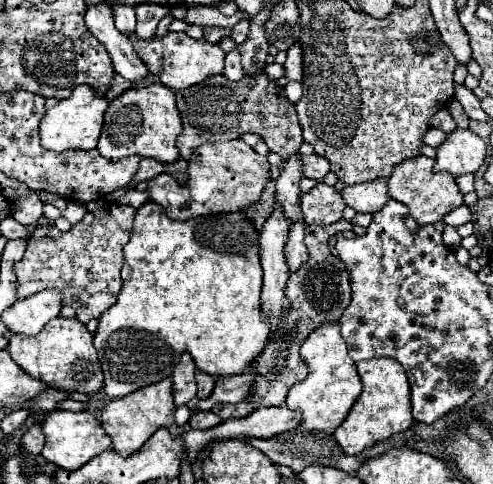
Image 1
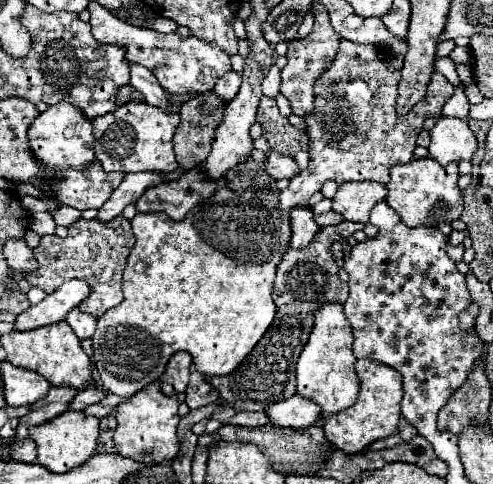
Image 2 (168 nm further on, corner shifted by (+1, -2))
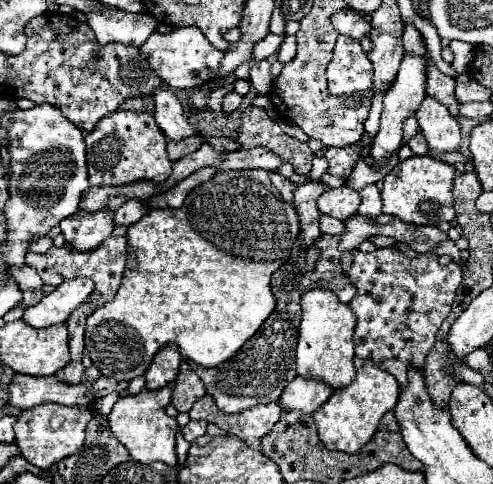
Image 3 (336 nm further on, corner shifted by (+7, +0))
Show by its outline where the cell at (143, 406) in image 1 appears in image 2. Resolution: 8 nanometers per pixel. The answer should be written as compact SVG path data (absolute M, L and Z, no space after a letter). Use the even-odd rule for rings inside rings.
M150 383L146 389L138 391L130 401L120 403L116 407L118 429L114 433L114 445L122 457L130 457L140 463L158 465L164 461L172 461L178 455L178 399L172 395L164 395L160 391L160 383Z

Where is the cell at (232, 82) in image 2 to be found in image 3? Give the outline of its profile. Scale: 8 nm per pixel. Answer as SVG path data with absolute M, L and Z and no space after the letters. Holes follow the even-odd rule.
M230 91L222 97L222 109L226 113L234 113L236 109L240 109L240 103L242 103L242 95L238 95L236 91Z

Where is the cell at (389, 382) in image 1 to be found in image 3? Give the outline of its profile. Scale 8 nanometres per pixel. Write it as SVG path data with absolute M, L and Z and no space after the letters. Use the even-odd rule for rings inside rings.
M354 357L356 379L342 391L334 391L332 397L312 415L320 441L330 451L344 451L344 453L358 453L376 433L378 423L384 413L392 411L398 403L398 383L394 375L382 371L368 359Z

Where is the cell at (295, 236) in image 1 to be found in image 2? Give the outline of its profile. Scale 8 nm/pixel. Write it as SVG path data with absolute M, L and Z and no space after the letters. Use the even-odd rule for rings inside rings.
M296 205L290 211L290 217L292 217L292 241L290 241L290 247L302 249L314 239L314 235L318 233L320 227L314 221L312 209L306 207L306 205Z

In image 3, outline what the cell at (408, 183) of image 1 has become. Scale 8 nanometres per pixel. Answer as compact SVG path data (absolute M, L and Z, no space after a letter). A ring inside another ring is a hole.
M414 155L406 161L400 161L382 181L382 191L380 191L384 199L382 213L414 225L438 225L440 221L452 221L456 215L454 195L452 195L454 177L456 177L454 165L434 159L430 155L424 157Z

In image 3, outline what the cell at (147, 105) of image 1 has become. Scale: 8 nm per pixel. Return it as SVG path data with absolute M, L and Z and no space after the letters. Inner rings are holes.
M114 111L96 123L94 131L84 133L90 185L124 185L138 179L152 179L156 183L168 179L172 161L166 155L166 135L156 127L152 113L142 111Z

